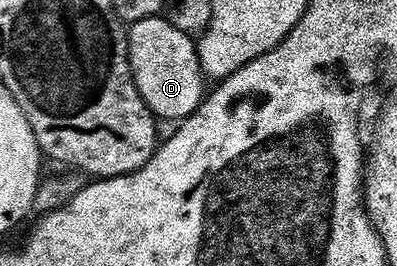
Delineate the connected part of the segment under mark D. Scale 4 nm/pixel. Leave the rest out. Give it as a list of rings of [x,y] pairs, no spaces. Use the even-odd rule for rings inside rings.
[[[165,16],[132,23],[127,37],[133,79],[149,111],[158,119],[166,118],[172,124],[189,118],[201,107],[207,94],[201,57],[197,54],[198,43],[190,35],[179,32],[179,28],[172,26]]]

